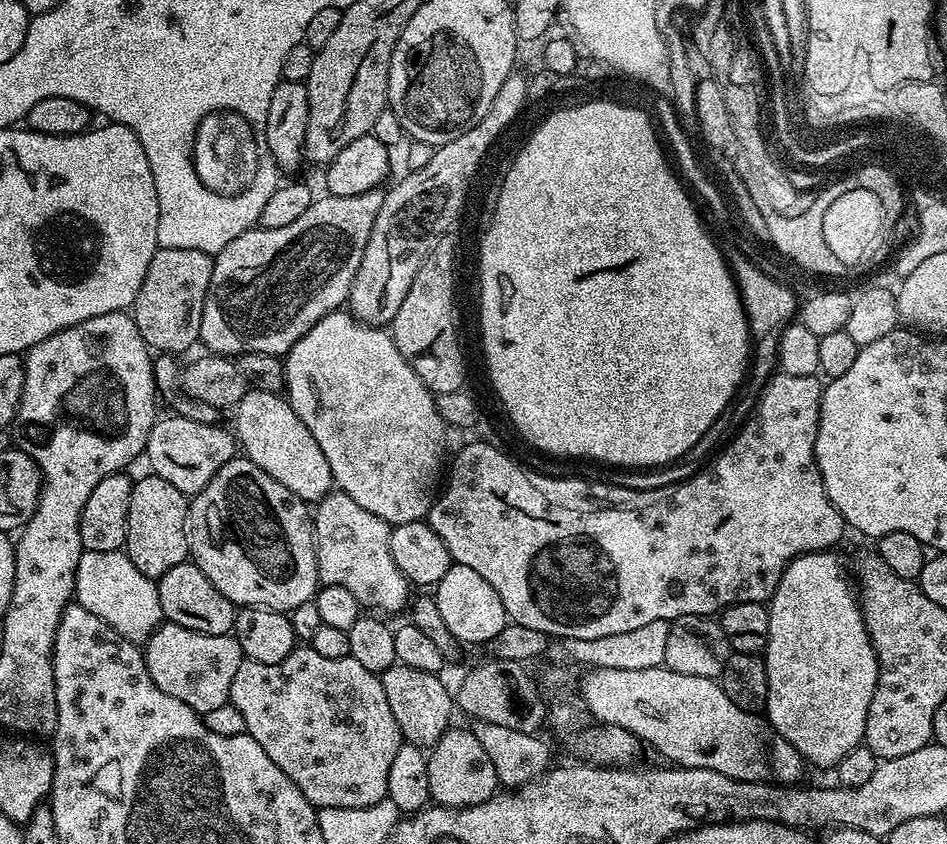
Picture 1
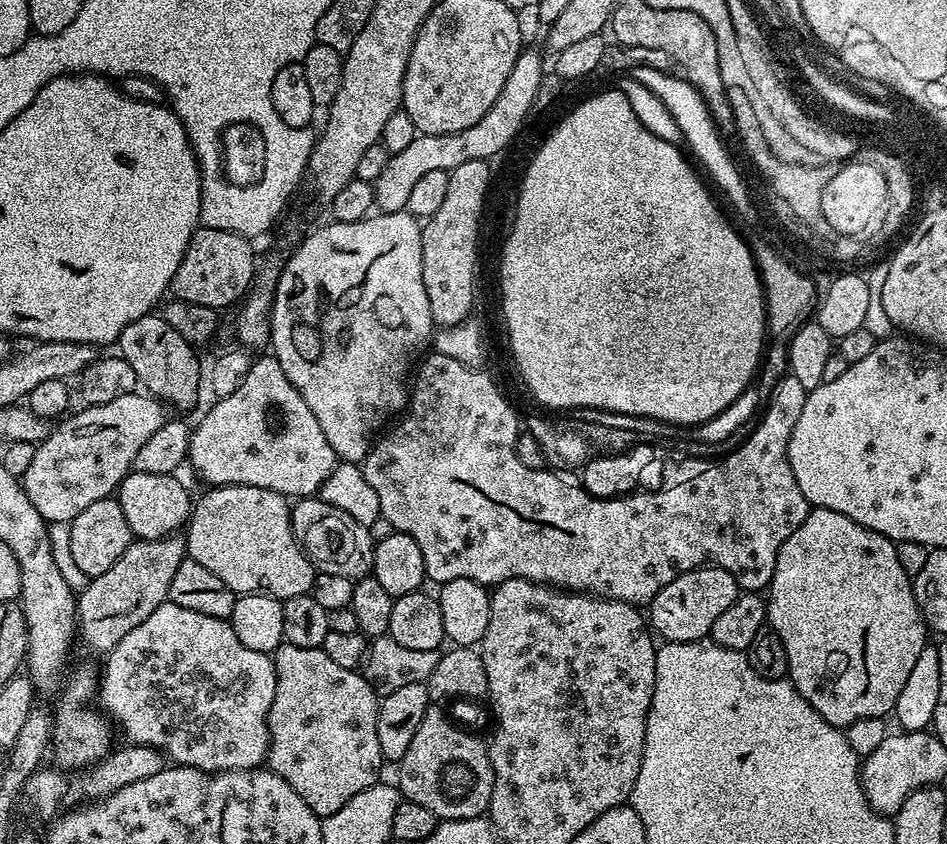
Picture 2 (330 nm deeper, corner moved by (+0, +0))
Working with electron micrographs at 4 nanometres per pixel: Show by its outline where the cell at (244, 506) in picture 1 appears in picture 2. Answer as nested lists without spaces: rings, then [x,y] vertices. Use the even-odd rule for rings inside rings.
[[[222,484],[207,489],[201,500],[195,501],[186,525],[187,559],[206,566],[217,578],[237,594],[262,592],[283,602],[295,595],[311,593],[314,569],[292,534],[290,504],[278,492],[245,484]]]

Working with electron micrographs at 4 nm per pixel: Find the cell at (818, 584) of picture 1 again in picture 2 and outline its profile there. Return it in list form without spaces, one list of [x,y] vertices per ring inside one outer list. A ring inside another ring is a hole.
[[[813,507],[802,522],[802,526],[798,526],[798,530],[794,530],[794,534],[790,534],[790,538],[786,538],[786,542],[782,542],[782,546],[778,550],[778,562],[774,566],[772,583],[766,589],[766,620],[778,634],[778,638],[786,650],[787,679],[792,681],[798,694],[822,719],[841,730],[845,730],[859,719],[887,717],[893,711],[895,703],[898,702],[898,694],[902,693],[906,678],[910,675],[910,670],[912,670],[918,654],[926,645],[924,618],[920,614],[920,607],[916,605],[911,579],[906,574],[906,570],[902,570],[902,565],[898,563],[896,544],[887,540],[882,534],[872,532],[866,526],[846,518],[846,514],[838,514],[834,510],[825,508]]]

